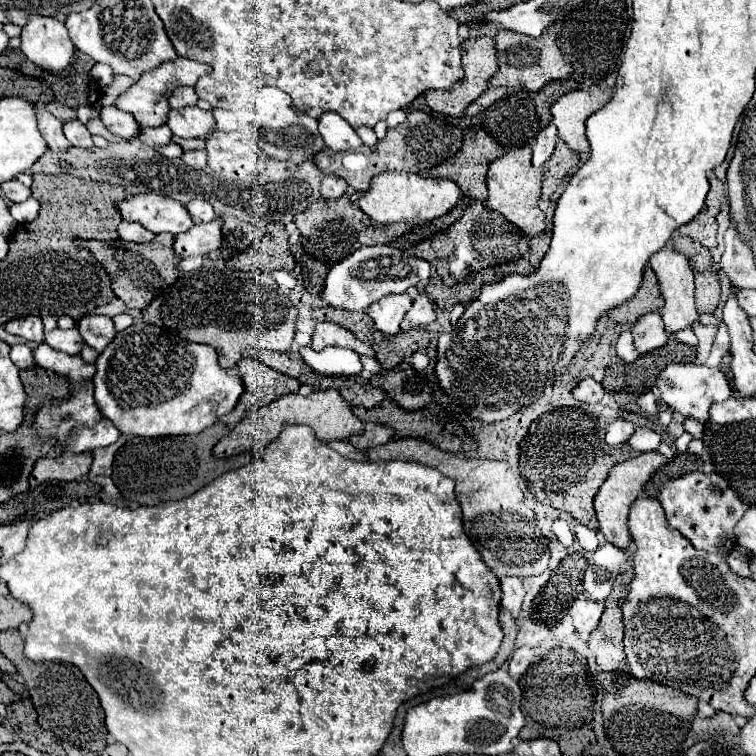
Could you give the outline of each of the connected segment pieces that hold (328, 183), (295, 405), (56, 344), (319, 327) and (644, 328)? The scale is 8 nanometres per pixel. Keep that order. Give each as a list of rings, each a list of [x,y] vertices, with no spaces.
[[[326,175],[320,183],[320,195],[324,199],[338,199],[344,193],[348,193],[348,185],[344,179],[336,177],[336,175]]]
[[[336,389],[316,391],[308,397],[302,397],[298,393],[290,393],[290,395],[284,395],[276,401],[272,401],[270,405],[260,407],[258,411],[252,411],[250,415],[246,415],[226,437],[222,437],[216,443],[214,457],[226,459],[226,457],[244,453],[248,449],[264,449],[280,433],[282,425],[286,425],[286,423],[312,427],[316,437],[322,443],[328,443],[328,441],[334,441],[334,439],[346,439],[348,435],[354,435],[354,433],[364,429],[364,423],[356,415],[352,415],[350,403],[346,399],[342,399],[342,395]]]
[[[72,327],[68,331],[64,329],[52,329],[46,333],[46,343],[56,349],[56,351],[64,351],[64,353],[70,353],[70,355],[76,355],[82,351],[84,347],[84,339],[78,331],[78,327]]]
[[[316,323],[314,329],[314,339],[312,339],[312,347],[322,351],[328,345],[336,345],[336,347],[346,347],[346,349],[354,349],[360,355],[366,357],[374,357],[374,349],[368,347],[366,343],[362,343],[360,339],[356,339],[348,329],[336,325],[336,323]]]
[[[656,311],[642,315],[636,321],[636,325],[632,327],[632,335],[634,335],[636,349],[640,353],[648,353],[652,349],[658,349],[670,339],[670,335],[666,335],[664,323]]]

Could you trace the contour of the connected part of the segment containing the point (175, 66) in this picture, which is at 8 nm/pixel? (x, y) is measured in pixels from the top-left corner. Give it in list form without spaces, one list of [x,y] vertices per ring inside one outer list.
[[[176,57],[174,61],[160,63],[156,69],[148,71],[146,75],[142,75],[142,81],[136,81],[124,95],[120,95],[118,101],[116,101],[116,107],[122,109],[122,111],[132,113],[142,127],[164,125],[166,123],[166,115],[170,111],[170,105],[168,105],[170,91],[174,91],[174,87],[179,86],[194,87],[196,81],[206,73],[210,73],[210,65],[208,63],[198,63],[198,61],[192,61],[192,59],[186,59],[186,57]]]

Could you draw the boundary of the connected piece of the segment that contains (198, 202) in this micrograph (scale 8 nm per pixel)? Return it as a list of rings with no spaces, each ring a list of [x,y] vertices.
[[[194,199],[186,205],[186,209],[190,211],[190,215],[196,219],[196,221],[212,221],[216,217],[214,213],[214,207],[208,203],[208,201],[202,201],[202,199]]]

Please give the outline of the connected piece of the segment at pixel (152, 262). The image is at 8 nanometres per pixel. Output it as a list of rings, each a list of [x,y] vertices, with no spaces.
[[[168,233],[156,235],[150,243],[126,243],[122,239],[114,241],[96,241],[96,239],[78,239],[78,247],[88,249],[96,261],[110,273],[112,291],[118,299],[122,299],[132,309],[142,309],[150,299],[162,293],[168,285],[178,279],[176,263],[180,261],[174,257],[172,251],[174,237]]]

